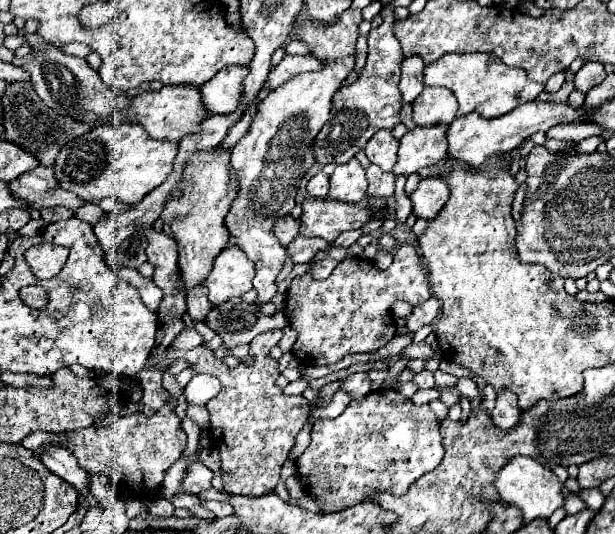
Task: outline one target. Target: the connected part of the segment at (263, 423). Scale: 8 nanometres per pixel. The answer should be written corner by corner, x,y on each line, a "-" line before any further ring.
274,329
268,333
262,333
254,337
250,343
248,355
254,357
254,365
238,365
234,369
226,367
220,359
214,357
214,353
200,345
192,351
176,351
168,349
160,355
152,355
144,369
158,369
166,371
172,363
178,359
184,359
194,373
210,373
220,379
222,391
218,397
214,397
208,403
208,411
212,417
210,431
212,431
212,447
218,449
222,471
226,473
224,479
224,491
234,495
250,495
260,497
264,493
274,491
276,483
280,481
280,469
290,453
290,449
296,443
296,435
304,427
310,407
308,401
302,395
288,397
282,393
282,389
276,385
276,379
280,375
278,361
270,357
270,349
278,345
282,339
282,331

